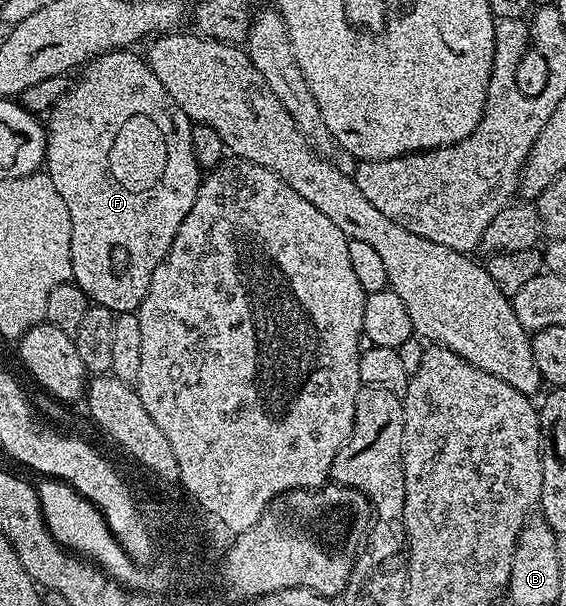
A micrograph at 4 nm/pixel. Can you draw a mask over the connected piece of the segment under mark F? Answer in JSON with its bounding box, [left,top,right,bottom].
[45,50,203,314]

